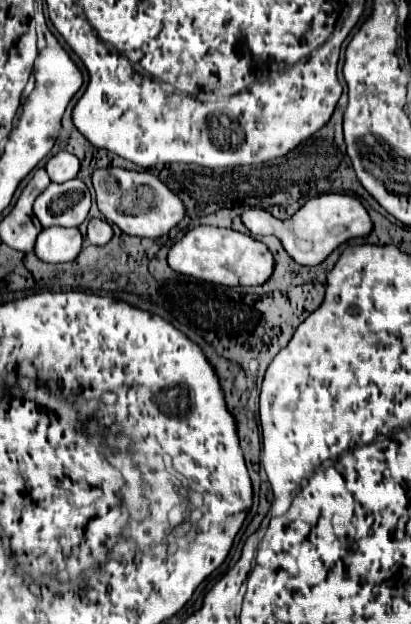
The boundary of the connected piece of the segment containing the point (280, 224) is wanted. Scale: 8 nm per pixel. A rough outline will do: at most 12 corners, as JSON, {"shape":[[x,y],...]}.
{"shape":[[347,193],[309,199],[291,219],[247,209],[255,237],[277,235],[301,265],[319,265],[371,219]]}

